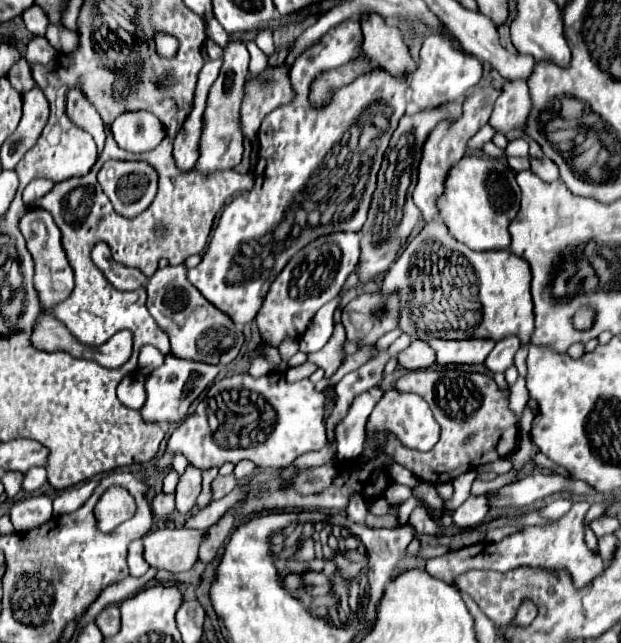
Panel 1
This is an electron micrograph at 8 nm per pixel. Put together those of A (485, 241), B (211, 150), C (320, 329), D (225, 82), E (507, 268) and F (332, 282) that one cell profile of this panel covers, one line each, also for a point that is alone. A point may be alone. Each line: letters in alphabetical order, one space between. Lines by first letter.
A
B D
C
E
F

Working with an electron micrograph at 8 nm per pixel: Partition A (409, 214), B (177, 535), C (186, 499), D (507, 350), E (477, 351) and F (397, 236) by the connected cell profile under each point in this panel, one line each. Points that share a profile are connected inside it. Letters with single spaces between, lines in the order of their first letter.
A F
B
C
D
E

